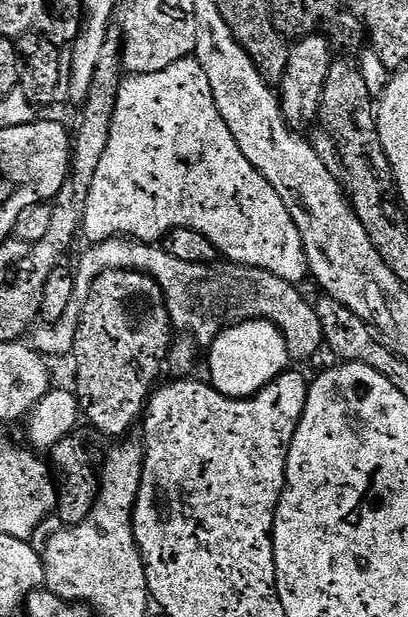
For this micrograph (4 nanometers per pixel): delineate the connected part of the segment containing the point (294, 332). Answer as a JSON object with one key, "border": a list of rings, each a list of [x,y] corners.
{"border":[[[111,238],[111,239],[110,239],[110,240],[106,240],[106,241],[105,241],[105,242],[94,242],[94,243],[91,243],[91,245],[89,245],[89,246],[88,246],[88,247],[87,247],[87,248],[88,248],[88,249],[89,249],[89,250],[88,250],[88,251],[86,251],[86,252],[85,252],[85,254],[84,254],[84,255],[82,255],[82,256],[81,256],[81,258],[80,258],[80,263],[78,263],[78,264],[77,264],[77,265],[76,265],[76,264],[75,264],[75,266],[74,266],[74,273],[75,273],[75,278],[74,278],[74,280],[73,280],[73,298],[72,298],[72,299],[71,299],[71,300],[70,300],[70,302],[69,302],[69,304],[68,304],[68,307],[67,307],[67,308],[66,308],[66,312],[63,312],[63,314],[62,314],[62,318],[61,318],[61,320],[60,320],[60,322],[59,322],[59,323],[58,323],[58,325],[45,325],[45,324],[40,324],[40,325],[37,325],[37,326],[36,326],[36,327],[35,327],[35,330],[34,330],[34,334],[37,334],[37,336],[38,336],[38,337],[40,337],[40,338],[41,338],[41,340],[42,340],[42,341],[44,341],[44,342],[52,342],[52,341],[54,341],[54,340],[55,340],[55,338],[56,338],[56,337],[58,337],[58,336],[59,336],[59,334],[60,334],[60,329],[64,329],[64,330],[65,330],[65,334],[64,334],[64,342],[52,342],[52,343],[50,343],[50,344],[49,344],[49,346],[48,346],[48,350],[49,350],[49,351],[48,351],[48,350],[47,350],[47,353],[48,353],[48,354],[49,354],[49,355],[51,355],[51,354],[50,354],[50,353],[52,353],[52,354],[68,354],[68,355],[71,355],[71,354],[72,354],[72,353],[73,353],[73,350],[74,350],[74,347],[75,347],[75,344],[76,344],[76,329],[77,329],[77,328],[78,328],[78,324],[79,324],[79,323],[80,323],[80,307],[81,307],[81,305],[82,305],[82,303],[84,303],[84,301],[85,301],[85,300],[86,300],[86,296],[87,296],[87,295],[88,295],[88,293],[89,293],[89,292],[90,292],[90,288],[91,288],[91,287],[92,287],[92,285],[93,285],[93,284],[94,284],[94,280],[98,280],[98,276],[99,276],[99,275],[100,275],[100,274],[101,274],[101,273],[102,273],[102,272],[110,272],[110,271],[111,271],[111,270],[137,270],[137,271],[138,271],[138,272],[142,272],[142,273],[143,273],[143,274],[149,274],[149,275],[150,275],[150,276],[151,276],[151,277],[152,277],[152,279],[154,279],[154,281],[155,281],[155,282],[156,282],[156,283],[158,283],[158,284],[159,284],[159,286],[160,286],[160,291],[162,291],[162,293],[164,293],[164,304],[165,304],[165,306],[167,306],[167,307],[168,307],[168,316],[169,316],[169,318],[171,318],[171,319],[172,319],[172,324],[173,324],[173,327],[175,327],[175,329],[176,329],[176,330],[177,330],[177,331],[180,331],[180,330],[184,330],[184,329],[188,329],[188,330],[189,330],[189,332],[190,332],[190,333],[192,333],[192,335],[190,335],[190,338],[191,338],[191,341],[192,341],[192,342],[193,342],[193,343],[195,343],[195,345],[196,345],[196,346],[197,346],[197,347],[200,347],[200,348],[207,348],[207,347],[209,347],[209,346],[211,346],[211,344],[212,344],[212,341],[213,341],[213,340],[214,340],[214,339],[216,339],[216,337],[218,337],[218,336],[219,336],[219,334],[221,334],[221,332],[223,332],[223,330],[224,330],[224,329],[225,329],[225,328],[226,328],[226,327],[227,327],[227,326],[232,326],[232,325],[233,325],[233,324],[234,324],[234,323],[235,323],[235,322],[245,322],[245,321],[246,321],[246,320],[266,320],[266,321],[267,321],[267,322],[273,322],[273,323],[274,323],[274,325],[276,325],[276,327],[278,327],[278,329],[279,329],[279,330],[280,330],[280,331],[281,331],[281,332],[282,332],[282,336],[283,336],[283,337],[284,337],[284,339],[285,339],[285,340],[286,340],[286,348],[287,348],[287,349],[288,349],[288,356],[289,356],[289,359],[291,359],[291,361],[292,361],[292,362],[293,362],[293,363],[296,363],[296,362],[304,362],[304,361],[306,361],[306,360],[307,360],[307,358],[312,358],[312,357],[314,357],[314,356],[315,356],[315,354],[316,354],[316,353],[318,353],[318,352],[319,352],[319,350],[320,350],[320,346],[321,346],[321,350],[322,350],[322,347],[323,347],[323,346],[324,346],[324,345],[325,345],[325,340],[324,340],[324,333],[323,333],[323,332],[322,332],[322,324],[321,324],[321,323],[320,323],[320,321],[319,321],[319,320],[318,320],[318,316],[317,316],[317,315],[316,315],[316,308],[315,308],[315,305],[313,305],[313,303],[312,303],[312,302],[311,302],[311,301],[309,301],[309,302],[307,302],[307,300],[306,300],[306,299],[304,299],[304,298],[303,298],[303,296],[302,296],[302,295],[300,295],[300,294],[299,294],[299,292],[298,292],[298,291],[296,291],[296,290],[299,290],[299,289],[297,289],[297,287],[296,287],[296,286],[295,286],[295,285],[293,285],[293,283],[290,283],[290,282],[287,282],[287,281],[286,281],[286,280],[282,280],[282,279],[281,279],[281,278],[279,278],[279,277],[278,277],[278,276],[274,276],[274,275],[273,275],[273,274],[271,274],[271,273],[270,273],[270,272],[266,272],[266,271],[265,271],[265,270],[263,270],[263,269],[262,269],[262,268],[254,268],[254,267],[253,267],[253,266],[237,266],[237,265],[236,265],[236,263],[235,263],[235,262],[230,262],[230,261],[227,261],[227,260],[215,260],[215,261],[213,261],[213,262],[211,262],[211,263],[209,263],[209,264],[206,264],[206,263],[187,263],[187,262],[185,262],[185,261],[181,261],[181,260],[176,260],[176,259],[175,259],[175,258],[174,258],[174,256],[170,256],[170,255],[168,255],[168,254],[167,254],[167,252],[165,252],[165,250],[163,250],[163,249],[162,249],[162,248],[161,248],[161,247],[160,247],[160,246],[159,246],[159,245],[156,245],[156,244],[149,244],[149,243],[146,243],[146,242],[137,242],[137,241],[135,241],[135,240],[132,240],[132,241],[129,241],[129,239],[126,239],[126,238]]]}

